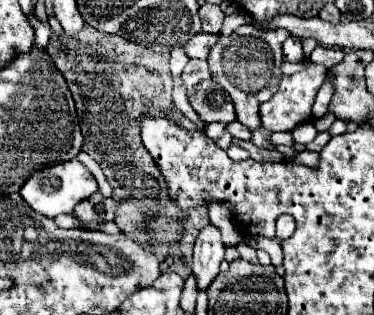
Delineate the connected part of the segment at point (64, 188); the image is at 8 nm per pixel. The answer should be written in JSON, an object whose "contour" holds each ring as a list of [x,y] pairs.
{"contour":[[[70,159],[52,167],[46,167],[42,171],[36,171],[22,187],[20,195],[22,199],[30,205],[30,209],[38,211],[44,217],[56,217],[60,213],[72,213],[74,207],[88,199],[90,195],[98,193],[98,183],[94,179],[94,175],[78,161],[78,159]]]}

